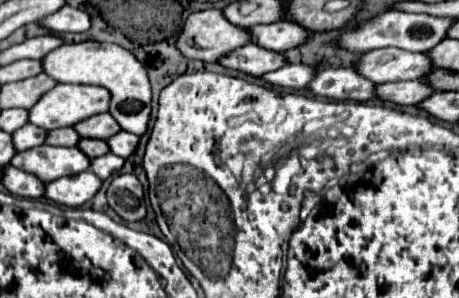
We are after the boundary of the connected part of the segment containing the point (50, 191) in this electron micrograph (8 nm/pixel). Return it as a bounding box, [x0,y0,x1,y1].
[45,170,101,208]

